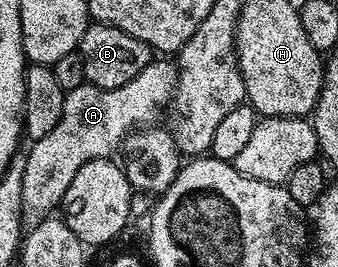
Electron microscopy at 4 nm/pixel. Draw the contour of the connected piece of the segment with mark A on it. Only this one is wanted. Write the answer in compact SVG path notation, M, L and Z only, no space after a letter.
M160 57L148 63L134 81L126 81L118 89L98 89L90 83L78 89L70 89L64 97L62 117L46 137L31 144L24 160L22 175L22 223L25 228L37 227L42 220L49 218L52 211L61 206L74 173L95 159L107 159L121 150L124 138L142 127L151 127L156 119L165 114L172 91L176 88L176 68L167 58Z

